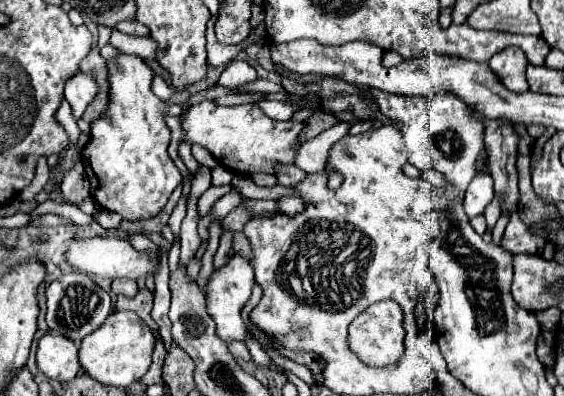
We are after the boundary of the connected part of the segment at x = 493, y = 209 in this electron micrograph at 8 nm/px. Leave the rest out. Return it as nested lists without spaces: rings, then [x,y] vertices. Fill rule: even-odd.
[[[494,198],[494,200],[486,206],[484,216],[486,216],[486,222],[488,222],[488,232],[484,234],[484,240],[488,240],[488,238],[490,238],[490,232],[492,232],[492,228],[494,228],[494,224],[496,224],[496,220],[500,218],[500,198]]]

